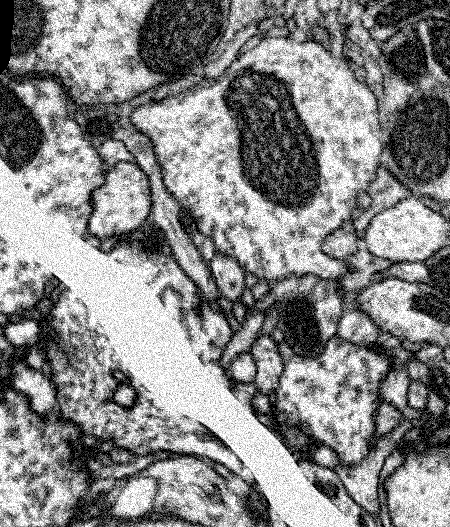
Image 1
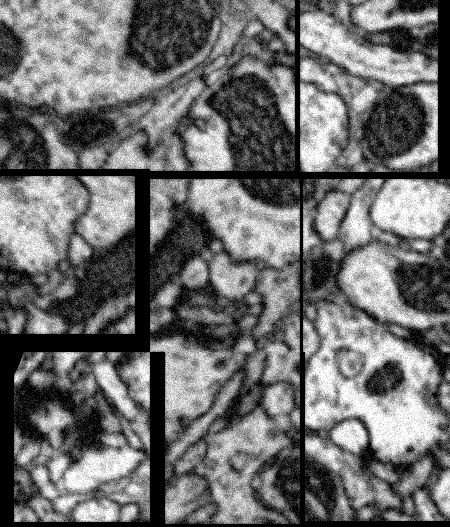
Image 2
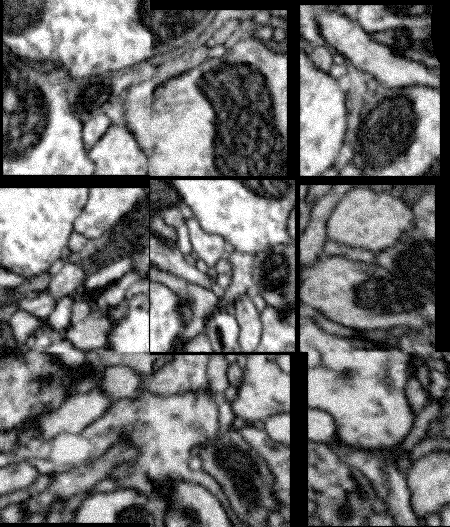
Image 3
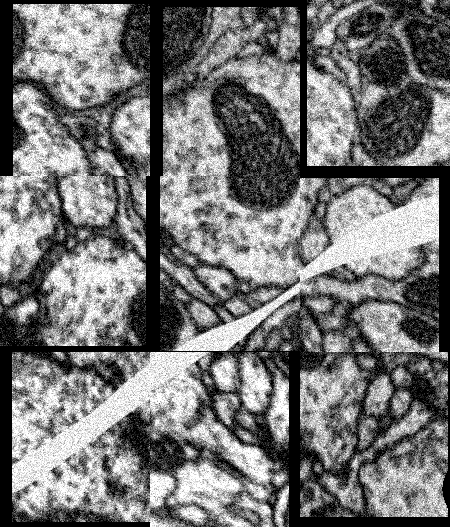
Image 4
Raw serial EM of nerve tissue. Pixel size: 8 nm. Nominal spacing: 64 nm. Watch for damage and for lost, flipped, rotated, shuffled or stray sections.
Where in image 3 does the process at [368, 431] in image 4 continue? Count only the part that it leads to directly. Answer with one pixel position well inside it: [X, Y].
[416, 394]

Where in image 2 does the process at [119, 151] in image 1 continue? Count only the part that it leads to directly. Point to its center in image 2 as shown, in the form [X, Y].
[92, 159]

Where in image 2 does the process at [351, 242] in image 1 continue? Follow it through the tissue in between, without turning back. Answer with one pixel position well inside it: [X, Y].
[331, 211]

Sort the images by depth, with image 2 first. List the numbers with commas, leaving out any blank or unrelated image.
2, 3, 1, 4

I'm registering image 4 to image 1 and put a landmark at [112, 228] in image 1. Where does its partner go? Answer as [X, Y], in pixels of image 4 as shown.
[85, 222]

